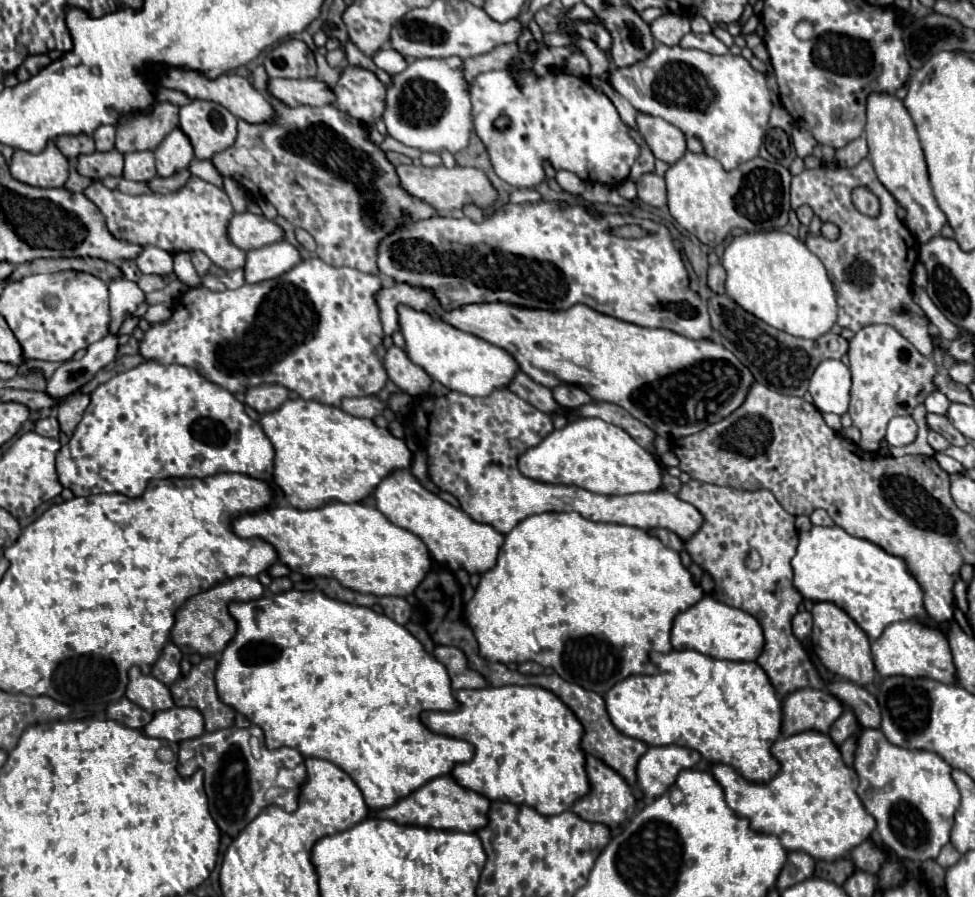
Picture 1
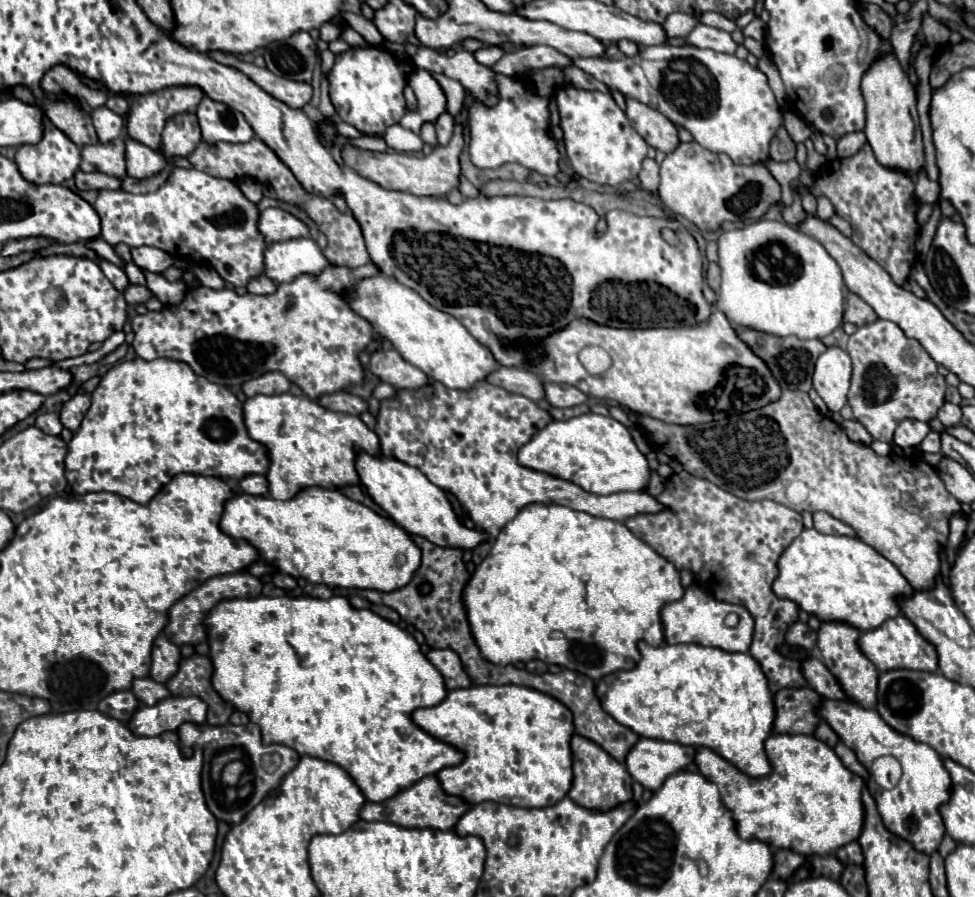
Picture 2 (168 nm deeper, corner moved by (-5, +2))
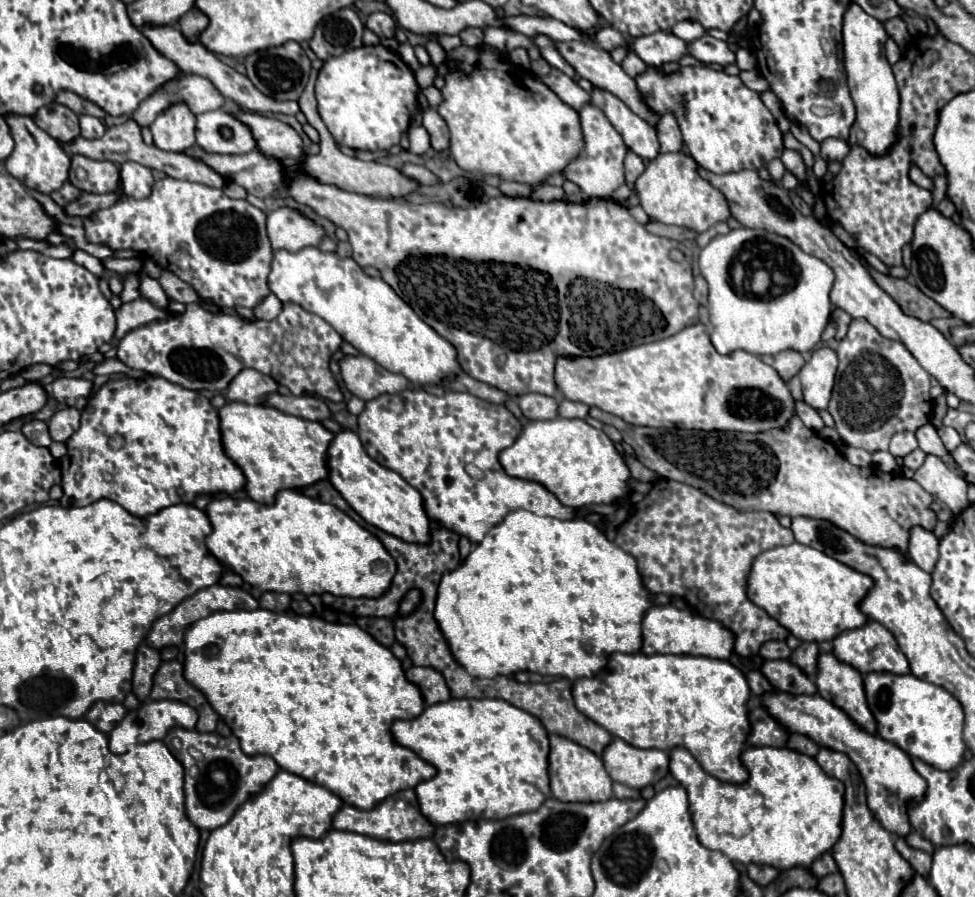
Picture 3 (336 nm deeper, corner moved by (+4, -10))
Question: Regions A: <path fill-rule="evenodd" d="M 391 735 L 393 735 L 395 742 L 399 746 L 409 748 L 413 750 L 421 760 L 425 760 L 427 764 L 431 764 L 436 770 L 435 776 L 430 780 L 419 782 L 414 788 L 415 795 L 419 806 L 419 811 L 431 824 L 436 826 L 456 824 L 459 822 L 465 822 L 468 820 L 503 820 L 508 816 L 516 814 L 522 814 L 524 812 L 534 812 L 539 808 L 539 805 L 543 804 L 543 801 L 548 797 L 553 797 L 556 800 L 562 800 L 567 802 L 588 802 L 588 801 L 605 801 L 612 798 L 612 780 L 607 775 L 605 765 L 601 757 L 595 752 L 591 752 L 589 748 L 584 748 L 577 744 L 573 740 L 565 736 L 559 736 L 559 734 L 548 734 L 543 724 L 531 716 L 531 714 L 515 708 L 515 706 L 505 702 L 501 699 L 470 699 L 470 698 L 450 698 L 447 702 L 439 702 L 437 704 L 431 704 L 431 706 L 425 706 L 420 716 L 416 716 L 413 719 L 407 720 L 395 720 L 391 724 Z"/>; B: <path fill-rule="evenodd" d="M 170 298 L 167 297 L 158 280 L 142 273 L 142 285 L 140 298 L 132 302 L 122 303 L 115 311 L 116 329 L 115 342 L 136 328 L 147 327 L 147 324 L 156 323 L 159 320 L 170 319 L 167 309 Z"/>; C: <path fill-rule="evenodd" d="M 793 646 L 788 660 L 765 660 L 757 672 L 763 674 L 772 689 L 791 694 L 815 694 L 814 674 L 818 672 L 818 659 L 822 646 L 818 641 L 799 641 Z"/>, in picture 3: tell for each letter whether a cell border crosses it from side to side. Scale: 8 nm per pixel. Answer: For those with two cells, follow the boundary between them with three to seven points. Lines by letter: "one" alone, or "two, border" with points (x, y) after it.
A: two, border (548, 734), (547, 778), (551, 795)
B: two, border (140, 297), (144, 296), (147, 299), (151, 299), (160, 307), (166, 309)
C: two, border (788, 660), (804, 674), (812, 678)

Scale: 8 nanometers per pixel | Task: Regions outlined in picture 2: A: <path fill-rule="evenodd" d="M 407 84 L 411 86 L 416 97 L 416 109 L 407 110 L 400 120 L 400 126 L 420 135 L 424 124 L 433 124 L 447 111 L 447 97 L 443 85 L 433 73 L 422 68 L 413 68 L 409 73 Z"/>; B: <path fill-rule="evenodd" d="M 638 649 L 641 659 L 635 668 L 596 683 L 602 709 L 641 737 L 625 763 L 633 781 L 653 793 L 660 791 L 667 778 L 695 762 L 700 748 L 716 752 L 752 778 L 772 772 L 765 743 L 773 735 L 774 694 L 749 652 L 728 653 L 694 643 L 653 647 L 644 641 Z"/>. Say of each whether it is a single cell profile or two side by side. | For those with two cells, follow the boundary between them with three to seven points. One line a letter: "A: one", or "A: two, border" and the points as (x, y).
A: one
B: two, border (641, 738), (650, 737), (666, 741), (677, 741), (683, 745), (693, 745), (697, 748)

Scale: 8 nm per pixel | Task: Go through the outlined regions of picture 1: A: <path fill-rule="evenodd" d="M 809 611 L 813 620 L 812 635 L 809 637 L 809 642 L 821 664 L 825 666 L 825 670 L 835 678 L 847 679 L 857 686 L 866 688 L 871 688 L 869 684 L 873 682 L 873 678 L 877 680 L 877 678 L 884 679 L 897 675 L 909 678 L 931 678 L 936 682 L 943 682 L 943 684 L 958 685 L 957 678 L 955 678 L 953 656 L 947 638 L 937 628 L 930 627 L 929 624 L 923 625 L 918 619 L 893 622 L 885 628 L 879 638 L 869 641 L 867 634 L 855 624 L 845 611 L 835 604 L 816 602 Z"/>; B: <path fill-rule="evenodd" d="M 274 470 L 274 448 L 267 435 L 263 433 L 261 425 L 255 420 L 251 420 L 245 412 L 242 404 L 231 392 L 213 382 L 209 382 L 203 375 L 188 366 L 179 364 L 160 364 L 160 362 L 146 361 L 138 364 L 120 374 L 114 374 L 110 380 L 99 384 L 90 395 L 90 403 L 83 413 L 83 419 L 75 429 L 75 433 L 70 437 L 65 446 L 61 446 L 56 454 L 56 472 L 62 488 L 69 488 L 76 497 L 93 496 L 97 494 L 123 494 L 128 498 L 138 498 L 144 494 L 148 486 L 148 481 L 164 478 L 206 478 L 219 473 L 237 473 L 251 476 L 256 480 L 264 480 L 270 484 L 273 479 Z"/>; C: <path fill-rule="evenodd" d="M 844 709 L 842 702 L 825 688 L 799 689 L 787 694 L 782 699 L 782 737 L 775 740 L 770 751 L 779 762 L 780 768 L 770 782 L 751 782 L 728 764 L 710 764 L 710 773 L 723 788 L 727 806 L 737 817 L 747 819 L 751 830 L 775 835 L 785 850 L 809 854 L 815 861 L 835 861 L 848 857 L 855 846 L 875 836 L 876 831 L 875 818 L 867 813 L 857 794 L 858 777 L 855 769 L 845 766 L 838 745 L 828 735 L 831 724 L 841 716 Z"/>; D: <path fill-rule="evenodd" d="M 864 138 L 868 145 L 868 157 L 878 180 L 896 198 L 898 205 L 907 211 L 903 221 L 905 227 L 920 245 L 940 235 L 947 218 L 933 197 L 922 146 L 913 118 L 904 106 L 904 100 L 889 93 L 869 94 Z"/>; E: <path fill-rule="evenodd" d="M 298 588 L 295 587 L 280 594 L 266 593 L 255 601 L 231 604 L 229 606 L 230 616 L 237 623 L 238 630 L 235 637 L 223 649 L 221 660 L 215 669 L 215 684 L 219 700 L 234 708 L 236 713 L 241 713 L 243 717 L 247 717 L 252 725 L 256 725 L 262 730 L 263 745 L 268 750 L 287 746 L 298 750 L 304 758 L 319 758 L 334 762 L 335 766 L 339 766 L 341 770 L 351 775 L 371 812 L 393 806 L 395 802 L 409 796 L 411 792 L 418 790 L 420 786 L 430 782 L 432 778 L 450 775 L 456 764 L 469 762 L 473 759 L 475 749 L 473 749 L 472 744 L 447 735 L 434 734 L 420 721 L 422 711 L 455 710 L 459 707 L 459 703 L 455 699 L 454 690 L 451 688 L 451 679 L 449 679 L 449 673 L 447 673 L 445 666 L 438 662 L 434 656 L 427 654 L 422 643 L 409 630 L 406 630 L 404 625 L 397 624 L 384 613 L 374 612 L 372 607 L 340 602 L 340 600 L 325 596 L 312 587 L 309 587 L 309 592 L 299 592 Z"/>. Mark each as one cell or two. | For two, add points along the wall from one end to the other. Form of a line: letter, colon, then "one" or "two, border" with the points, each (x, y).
A: two, border (871, 641), (870, 654), (877, 677)
B: one
C: two, border (827, 734), (809, 729), (782, 737)
D: one
E: one

